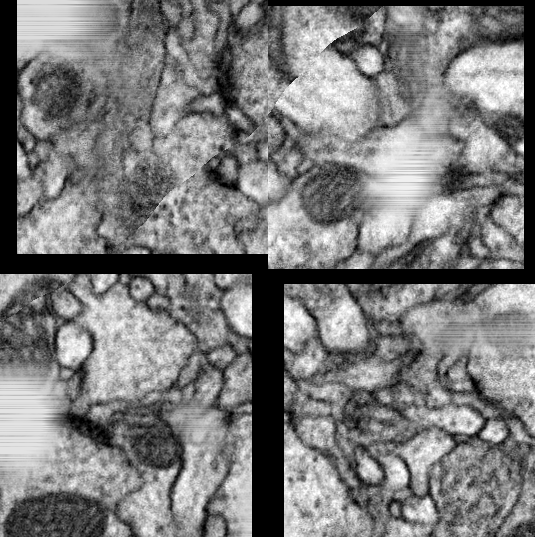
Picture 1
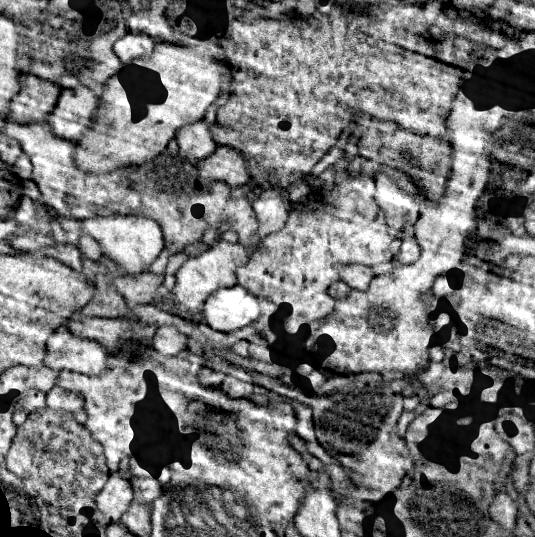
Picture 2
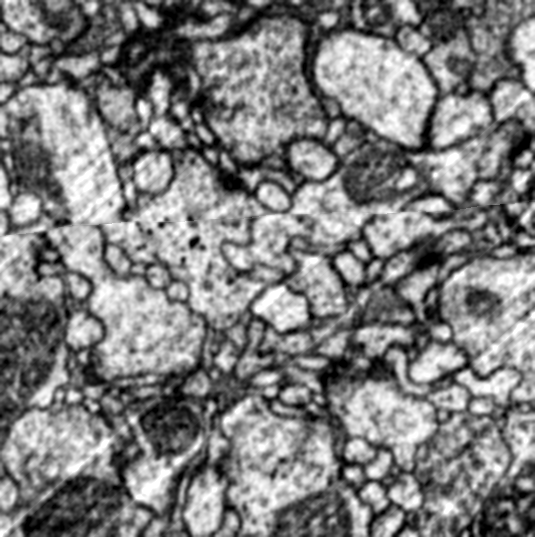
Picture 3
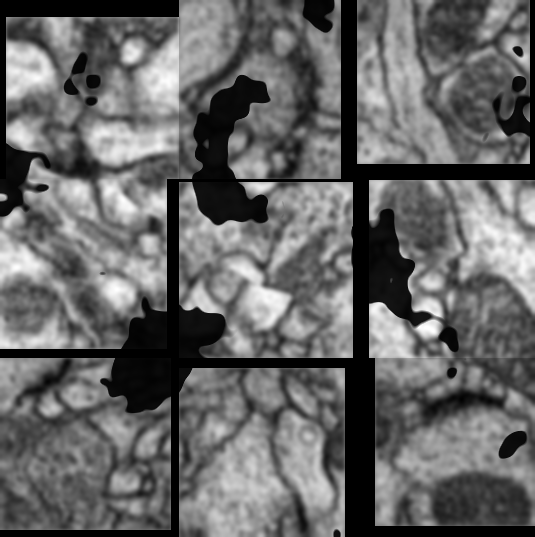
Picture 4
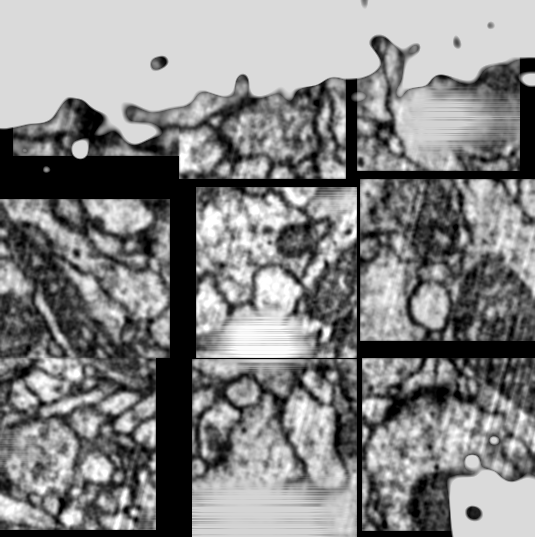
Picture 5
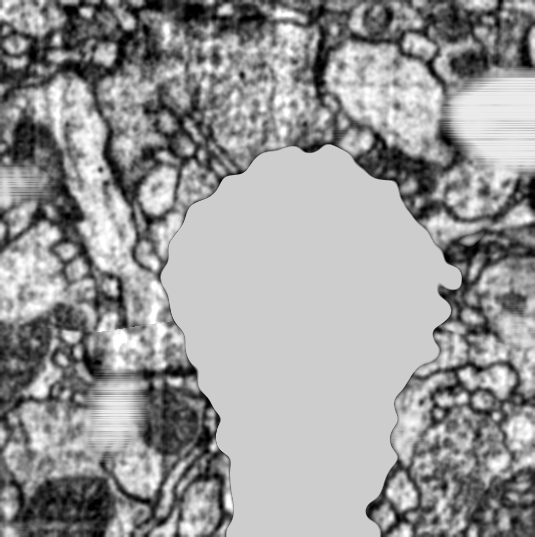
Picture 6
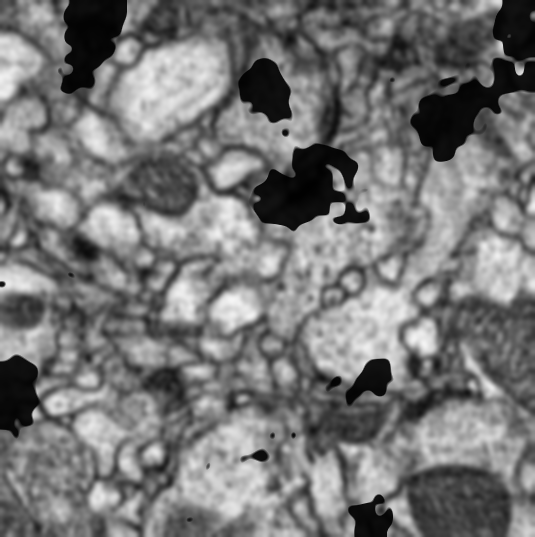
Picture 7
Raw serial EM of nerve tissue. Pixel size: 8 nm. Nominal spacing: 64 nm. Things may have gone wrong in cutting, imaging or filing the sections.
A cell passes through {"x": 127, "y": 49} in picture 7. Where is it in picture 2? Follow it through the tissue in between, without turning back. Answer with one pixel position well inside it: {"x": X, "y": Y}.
{"x": 132, "y": 47}

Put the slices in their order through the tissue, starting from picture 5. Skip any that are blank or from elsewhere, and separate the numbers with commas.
5, 4, 1, 7, 3, 6, 2

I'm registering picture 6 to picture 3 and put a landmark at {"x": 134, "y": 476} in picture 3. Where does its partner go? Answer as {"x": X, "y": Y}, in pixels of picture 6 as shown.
{"x": 130, "y": 473}

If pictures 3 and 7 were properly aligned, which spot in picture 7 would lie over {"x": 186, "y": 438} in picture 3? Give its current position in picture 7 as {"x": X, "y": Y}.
{"x": 323, "y": 444}

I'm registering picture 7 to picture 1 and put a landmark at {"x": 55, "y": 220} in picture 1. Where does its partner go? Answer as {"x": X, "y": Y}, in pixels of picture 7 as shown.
{"x": 499, "y": 255}

